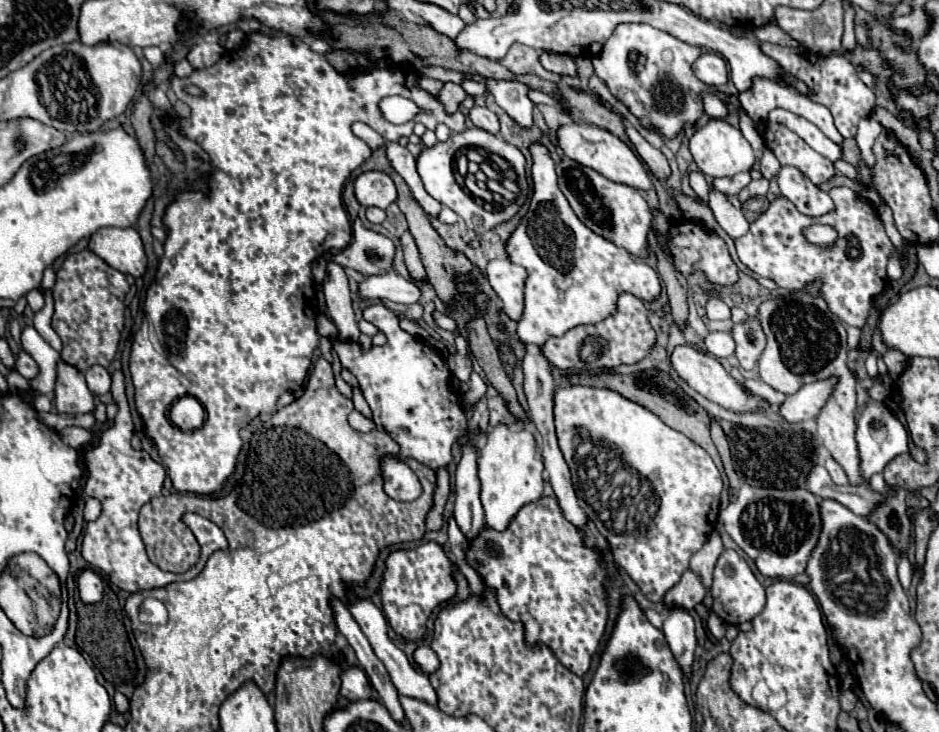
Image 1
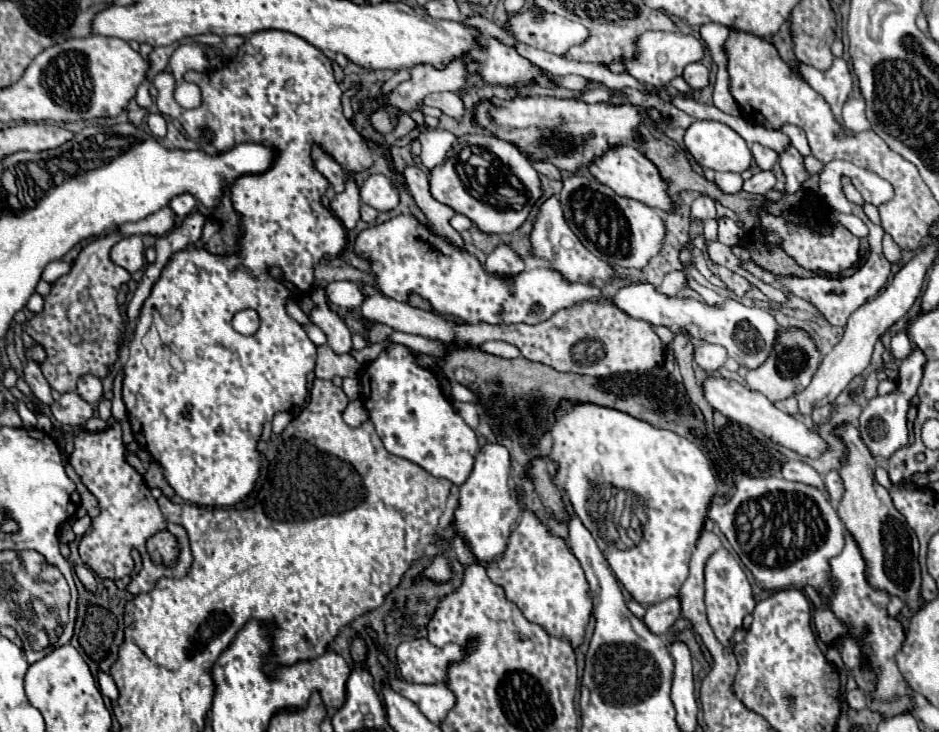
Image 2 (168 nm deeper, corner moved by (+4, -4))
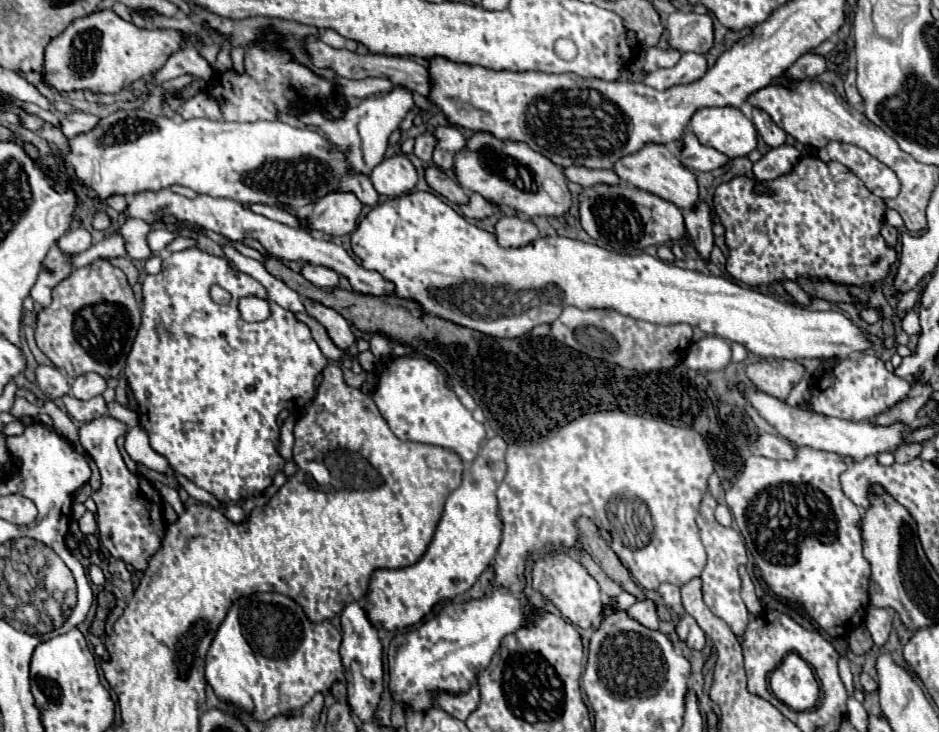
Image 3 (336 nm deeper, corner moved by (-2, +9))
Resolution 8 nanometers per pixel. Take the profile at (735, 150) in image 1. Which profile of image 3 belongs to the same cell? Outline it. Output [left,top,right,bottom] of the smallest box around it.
[688,106,758,158]

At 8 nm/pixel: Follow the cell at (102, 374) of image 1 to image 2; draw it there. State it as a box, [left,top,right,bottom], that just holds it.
[76,375,102,403]

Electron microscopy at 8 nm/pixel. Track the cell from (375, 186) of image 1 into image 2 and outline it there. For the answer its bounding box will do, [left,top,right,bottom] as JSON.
[362,175,400,211]

